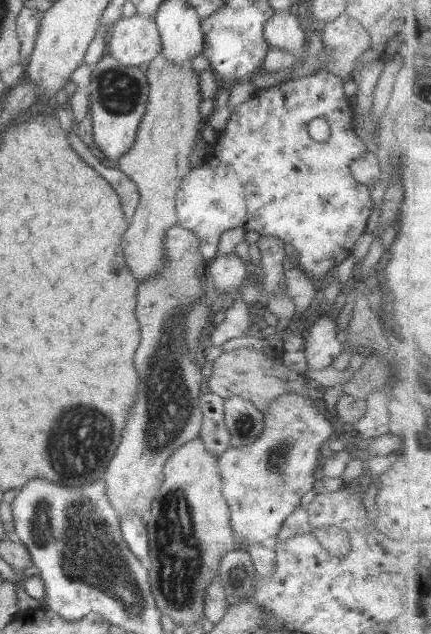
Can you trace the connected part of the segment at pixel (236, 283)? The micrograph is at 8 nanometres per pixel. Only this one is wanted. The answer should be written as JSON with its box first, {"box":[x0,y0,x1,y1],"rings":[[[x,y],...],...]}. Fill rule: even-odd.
{"box":[206,253,248,296],"rings":[[[235,253],[218,255],[206,263],[213,278],[215,288],[225,296],[237,294],[247,283],[248,272],[246,263]]]}

